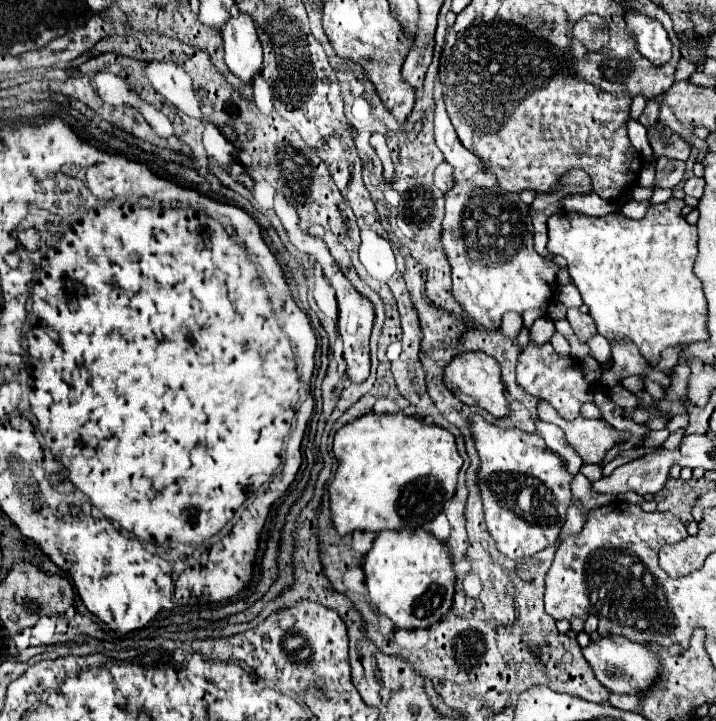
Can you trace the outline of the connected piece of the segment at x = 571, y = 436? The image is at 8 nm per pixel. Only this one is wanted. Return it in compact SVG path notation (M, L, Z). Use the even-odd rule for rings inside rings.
M539 400L537 416L539 420L557 424L565 432L567 442L585 462L601 462L611 446L617 446L619 442L627 442L631 438L629 432L615 430L601 418L585 418L579 414L575 420L563 420L555 412L555 408L547 404L547 400Z

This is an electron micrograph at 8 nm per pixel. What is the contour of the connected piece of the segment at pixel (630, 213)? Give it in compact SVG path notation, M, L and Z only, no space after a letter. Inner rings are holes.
M629 200L623 204L621 208L621 214L627 216L627 218L643 218L645 212L649 208L649 200L643 200L643 202L635 202L635 200Z

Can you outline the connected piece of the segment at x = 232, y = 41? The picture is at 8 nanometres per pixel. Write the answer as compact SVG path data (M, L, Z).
M237 14L227 20L221 34L223 34L223 42L225 42L225 64L227 64L229 72L235 74L241 82L253 84L255 76L261 74L261 70L263 70L263 48L255 34L253 20L247 14Z

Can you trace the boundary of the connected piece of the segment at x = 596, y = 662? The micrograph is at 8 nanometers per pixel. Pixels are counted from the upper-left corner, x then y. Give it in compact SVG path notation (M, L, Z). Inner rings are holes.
M605 636L597 642L589 642L589 646L585 646L583 656L587 660L587 664L591 666L591 670L595 672L595 678L609 690L615 694L639 694L643 692L643 688L647 690L653 680L657 678L655 672L659 670L659 660L655 660L655 656L643 648L643 644L631 642L623 636Z

